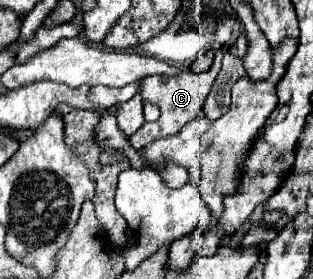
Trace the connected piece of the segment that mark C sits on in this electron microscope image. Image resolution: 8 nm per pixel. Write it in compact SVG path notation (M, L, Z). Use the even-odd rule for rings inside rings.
M216 50L214 54L214 62L210 66L208 72L204 74L194 74L192 70L186 70L178 76L172 76L172 78L164 78L164 76L148 76L144 78L144 82L140 82L140 90L142 90L142 100L144 102L154 102L158 108L160 108L160 118L156 122L146 122L140 130L136 130L128 142L140 150L144 146L148 146L150 142L158 140L158 138L164 138L164 136L174 136L182 130L182 126L196 118L210 94L210 88L212 88L212 82L216 78L216 74L220 72L220 64L222 64L222 50Z

